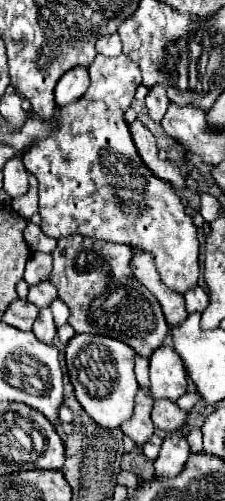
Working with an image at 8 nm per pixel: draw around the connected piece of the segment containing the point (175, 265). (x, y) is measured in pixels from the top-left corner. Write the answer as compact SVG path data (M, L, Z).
M97 54L95 60L91 62L89 66L90 85L86 93L77 102L71 104L69 108L69 114L67 114L67 106L63 108L63 120L61 120L61 128L57 128L47 140L41 140L37 142L35 146L29 148L29 152L23 154L23 164L27 168L27 172L33 172L37 176L37 182L39 182L39 214L43 218L41 222L41 230L47 234L47 236L53 236L53 238L63 238L63 236L71 236L71 234L81 234L81 236L89 236L89 238L99 238L99 240L105 240L105 242L117 242L117 244L127 244L127 246L133 246L133 248L141 248L145 252L153 252L153 260L155 260L155 266L161 274L161 280L171 288L171 290L177 290L181 294L185 294L189 288L197 286L197 278L199 278L199 238L197 238L197 226L193 224L193 218L185 212L185 204L183 200L177 196L175 188L161 180L161 178L155 178L155 174L151 174L151 170L141 162L141 158L137 158L137 148L133 146L133 136L129 134L129 124L125 122L123 118L123 112L125 112L134 99L137 87L141 84L141 70L139 66L125 54L117 56L117 58L109 58L109 56L103 56L103 54Z

